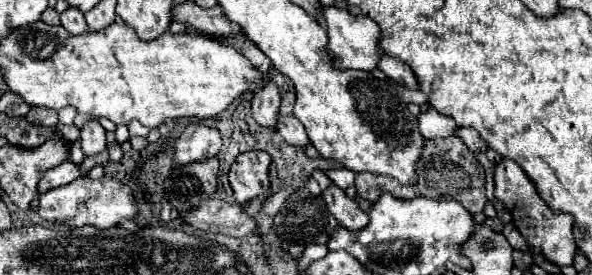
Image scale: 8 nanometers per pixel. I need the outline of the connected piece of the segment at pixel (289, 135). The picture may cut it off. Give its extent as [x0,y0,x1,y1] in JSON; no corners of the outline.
[276,113,310,147]

